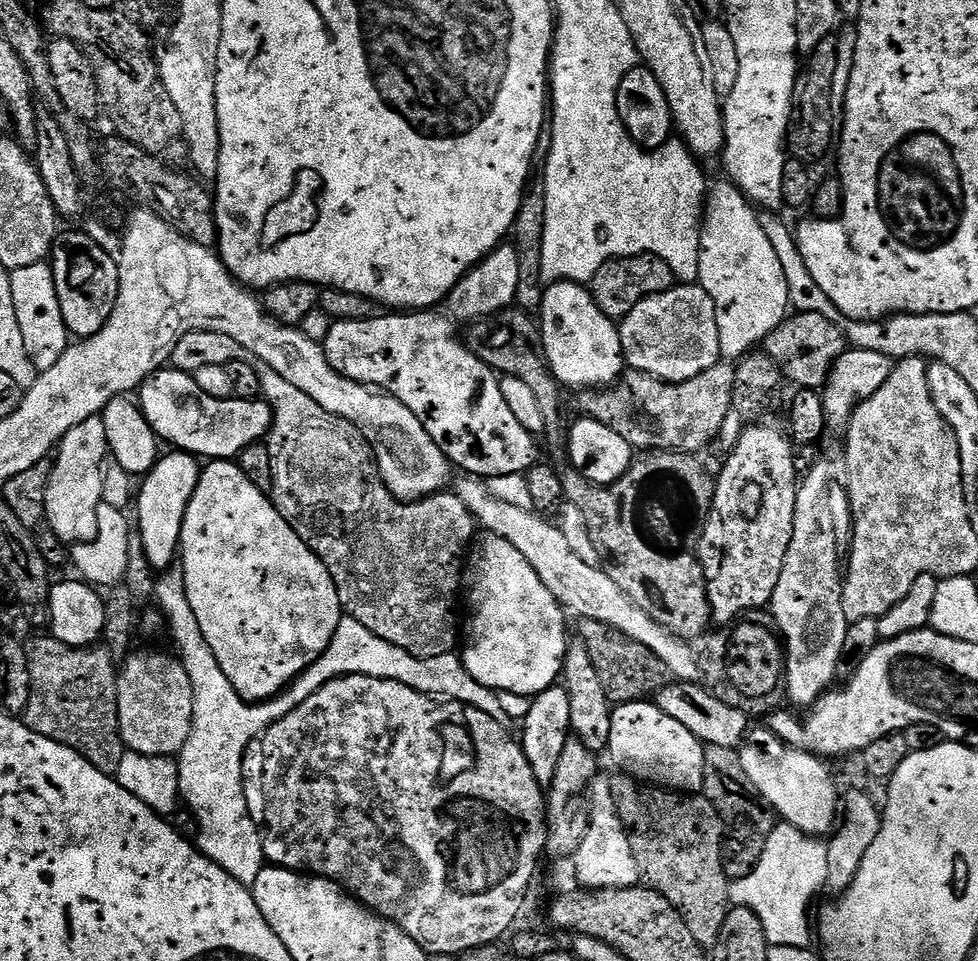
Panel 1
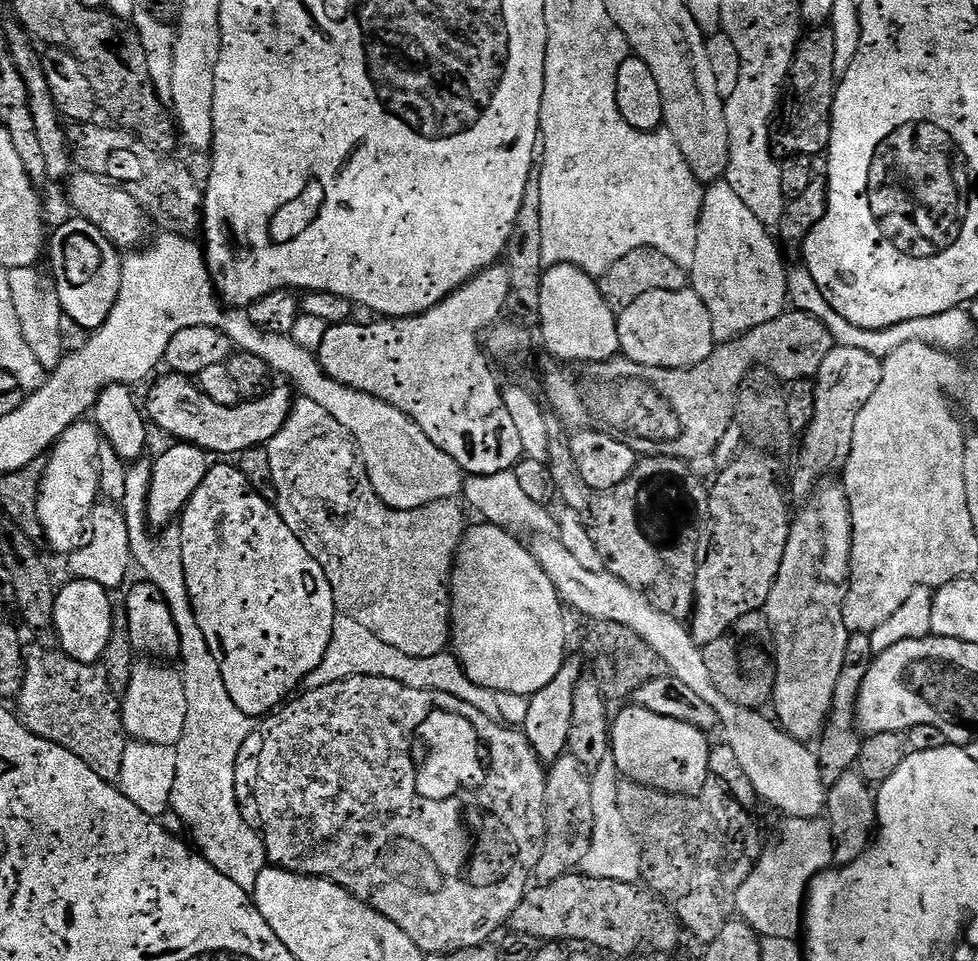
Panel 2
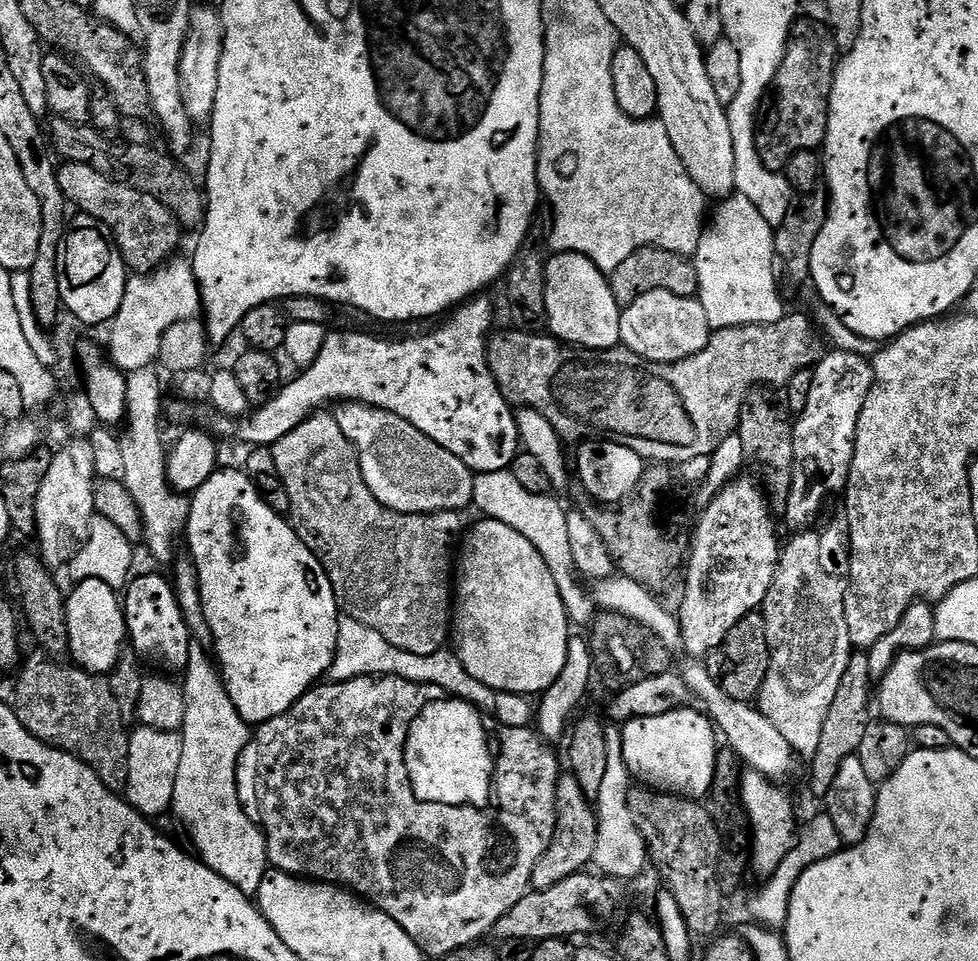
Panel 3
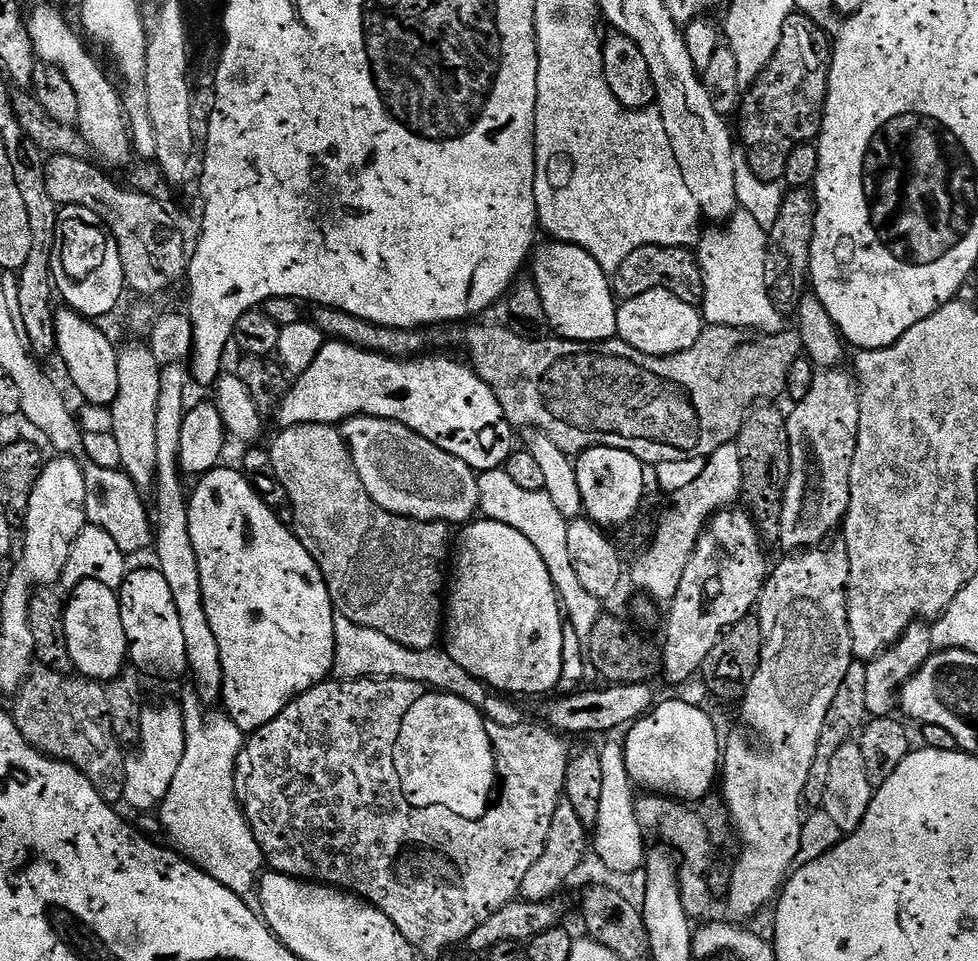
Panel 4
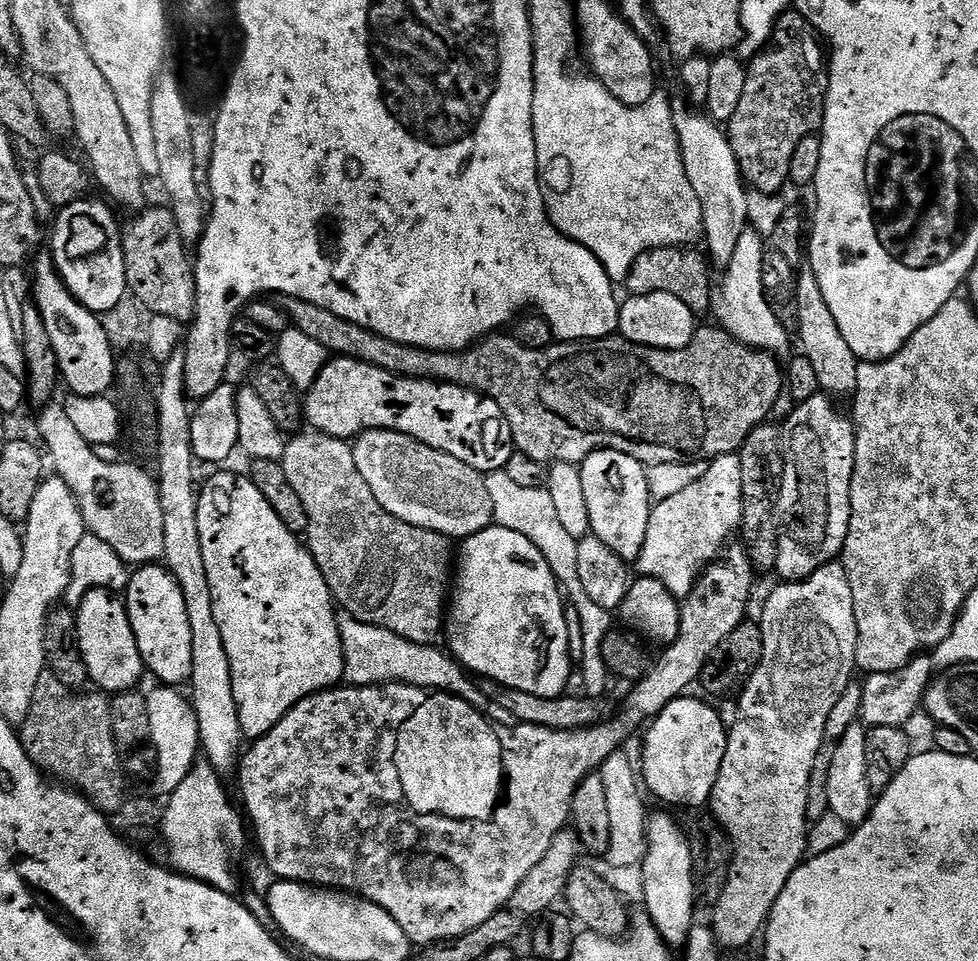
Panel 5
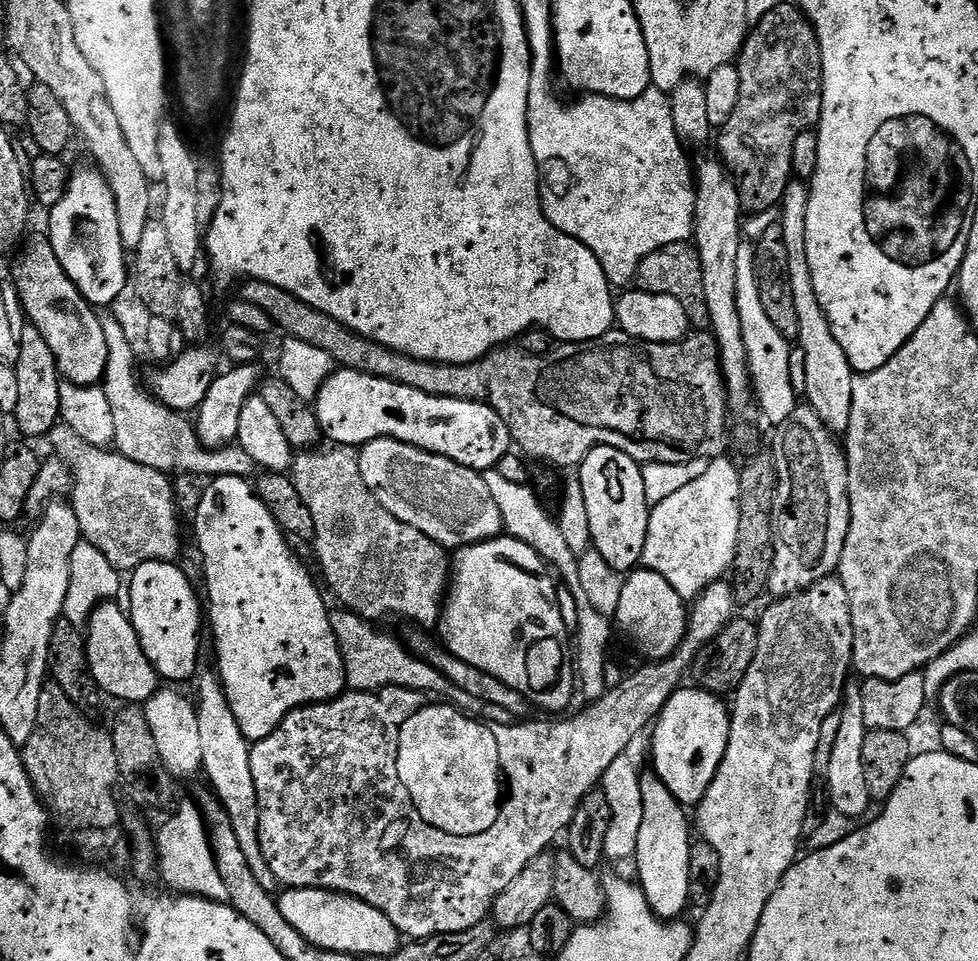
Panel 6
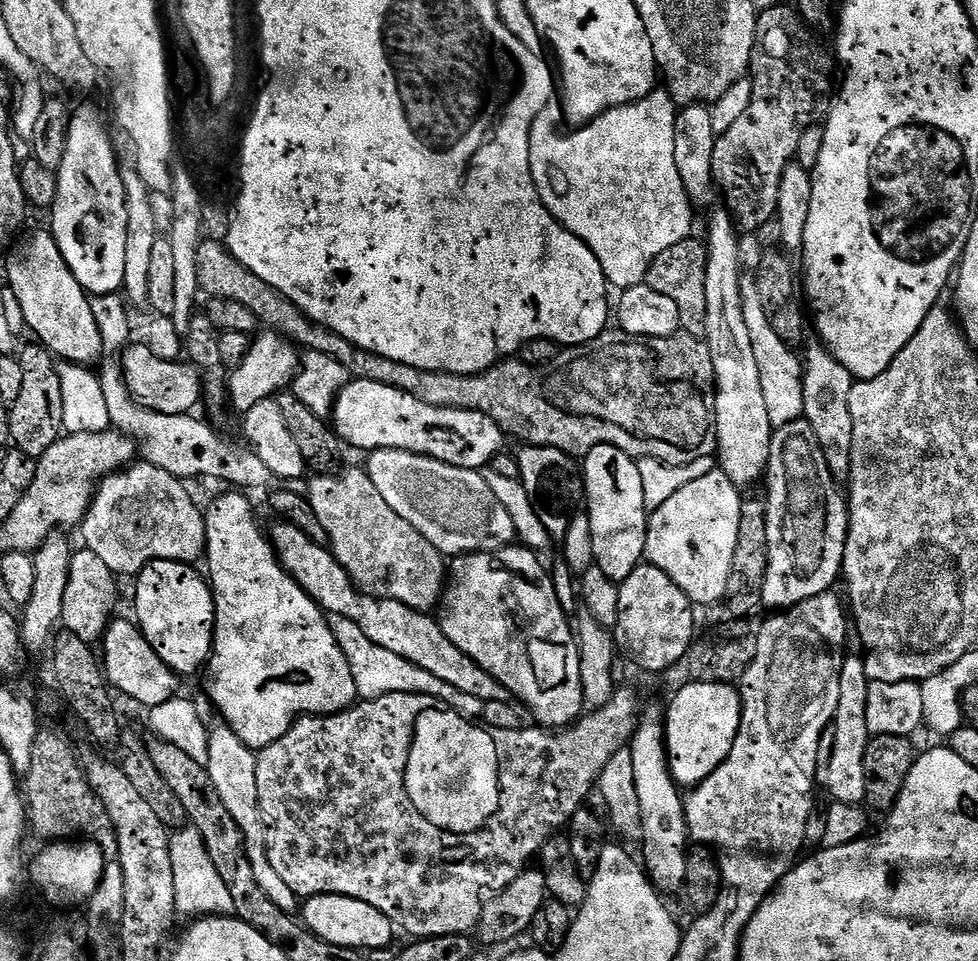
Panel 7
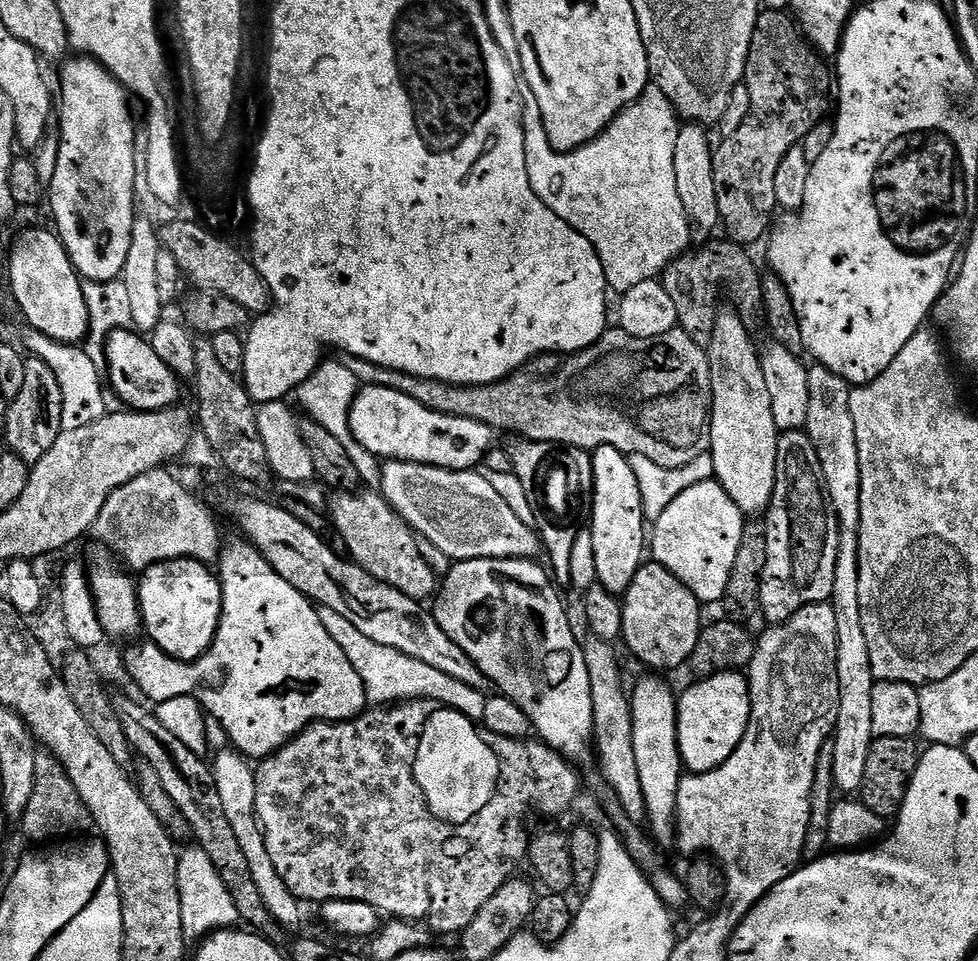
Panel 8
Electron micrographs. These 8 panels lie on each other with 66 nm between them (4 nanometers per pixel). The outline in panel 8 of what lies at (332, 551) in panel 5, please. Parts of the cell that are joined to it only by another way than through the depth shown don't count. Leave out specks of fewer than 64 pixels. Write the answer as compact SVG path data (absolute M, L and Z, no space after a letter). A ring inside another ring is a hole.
M376 490L337 492L330 500L330 524L335 535L342 538L344 552L353 564L362 566L378 582L402 590L410 598L428 602L438 591L438 577L422 558L417 535L388 501Z

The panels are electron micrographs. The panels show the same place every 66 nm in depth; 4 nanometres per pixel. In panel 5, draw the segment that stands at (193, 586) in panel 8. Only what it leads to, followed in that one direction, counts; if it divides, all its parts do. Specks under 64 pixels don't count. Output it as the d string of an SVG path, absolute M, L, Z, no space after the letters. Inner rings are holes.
M156 562L137 567L128 577L126 607L145 669L164 683L161 685L187 685L194 670L194 657L190 650L190 617L186 615L186 598L182 598L182 590L172 573Z

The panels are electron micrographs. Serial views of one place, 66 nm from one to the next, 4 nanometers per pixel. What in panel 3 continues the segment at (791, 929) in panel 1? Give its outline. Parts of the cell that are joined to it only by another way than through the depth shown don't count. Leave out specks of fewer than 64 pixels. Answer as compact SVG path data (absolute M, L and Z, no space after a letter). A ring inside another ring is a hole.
M820 814L820 816L814 817L805 828L803 825L799 829L798 839L795 846L790 850L790 854L786 854L786 858L782 858L782 866L778 866L778 870L774 870L774 874L761 883L764 885L761 886L760 893L749 902L748 908L752 911L751 919L765 928L783 929L788 917L790 896L798 878L802 878L802 874L807 868L814 866L816 862L822 862L826 858L830 858L835 852L841 851L841 848L840 835L828 815Z

